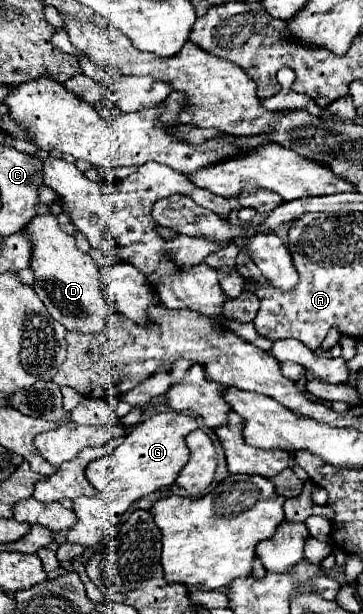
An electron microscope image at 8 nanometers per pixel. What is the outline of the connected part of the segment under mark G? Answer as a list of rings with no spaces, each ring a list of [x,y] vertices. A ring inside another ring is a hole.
[[[175,411],[157,413],[151,419],[133,427],[125,441],[113,449],[101,461],[91,461],[85,469],[87,481],[99,491],[95,497],[73,499],[73,513],[77,515],[75,527],[69,531],[67,541],[83,547],[93,547],[103,541],[108,533],[115,533],[121,523],[121,515],[141,497],[169,487],[175,483],[181,469],[187,465],[189,449],[185,437],[197,429],[197,421],[189,415]]]

